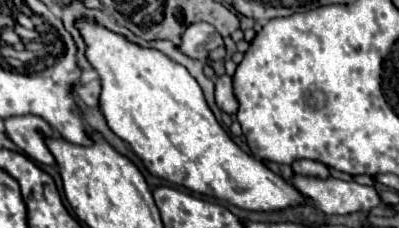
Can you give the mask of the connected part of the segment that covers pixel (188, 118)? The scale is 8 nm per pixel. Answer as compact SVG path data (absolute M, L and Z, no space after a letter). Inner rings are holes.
M89 16L75 20L75 28L79 30L85 42L85 56L101 80L99 108L107 120L107 126L133 148L133 152L141 158L141 162L153 176L159 176L171 184L185 186L193 192L207 194L213 198L221 198L239 208L247 208L255 212L281 210L305 200L289 182L273 174L263 162L245 154L229 138L229 134L219 126L213 112L209 110L197 80L187 72L185 66L177 64L167 54L155 48L143 48L127 40L125 36L103 28L101 24L93 22Z

